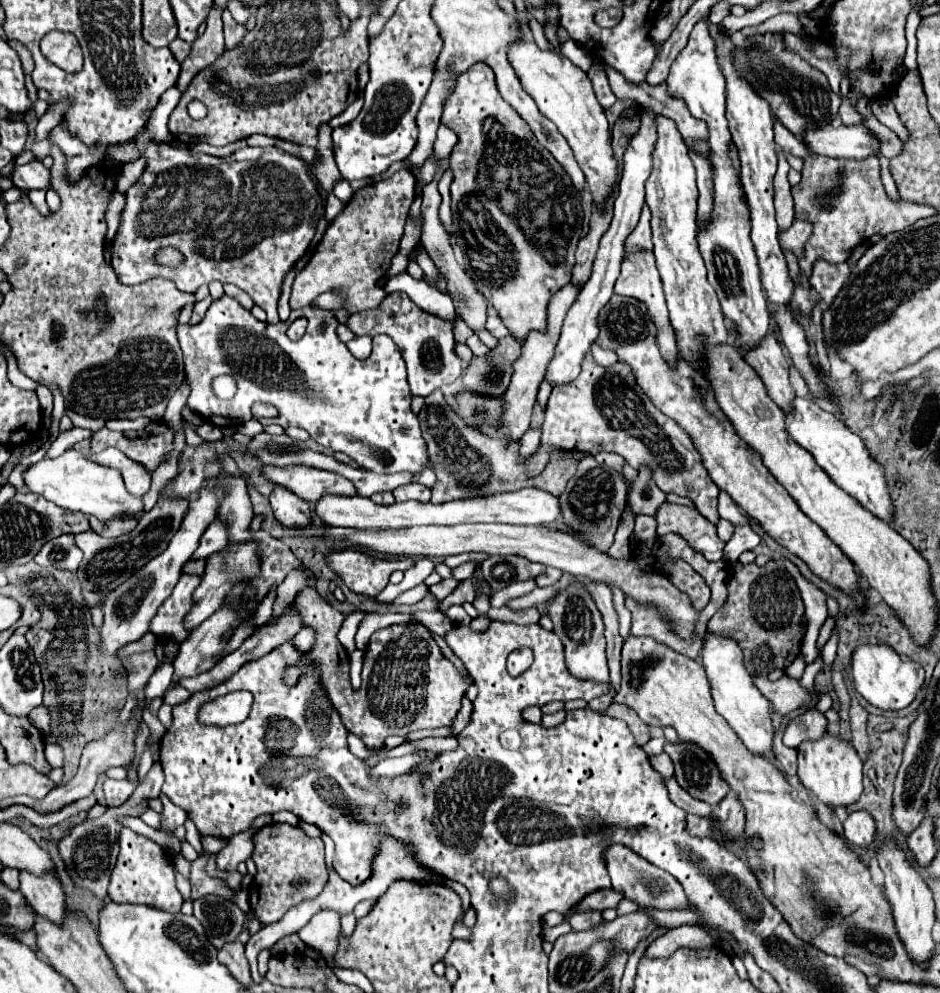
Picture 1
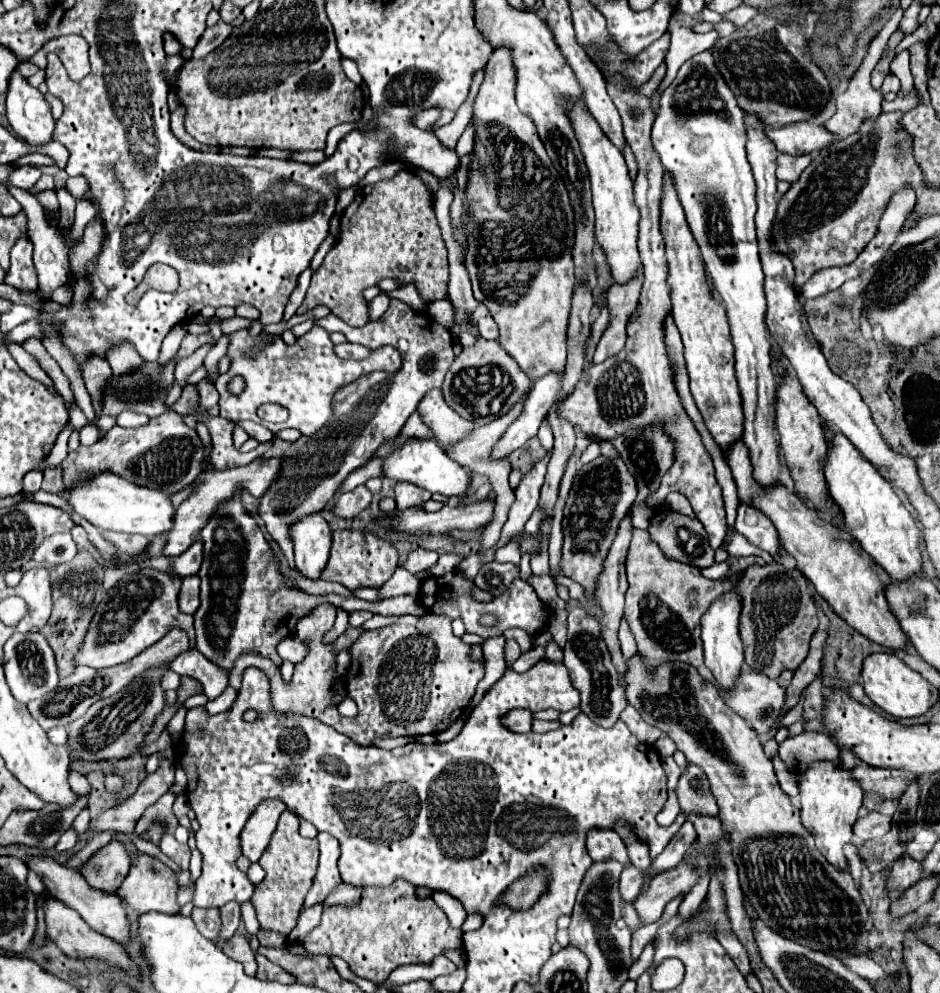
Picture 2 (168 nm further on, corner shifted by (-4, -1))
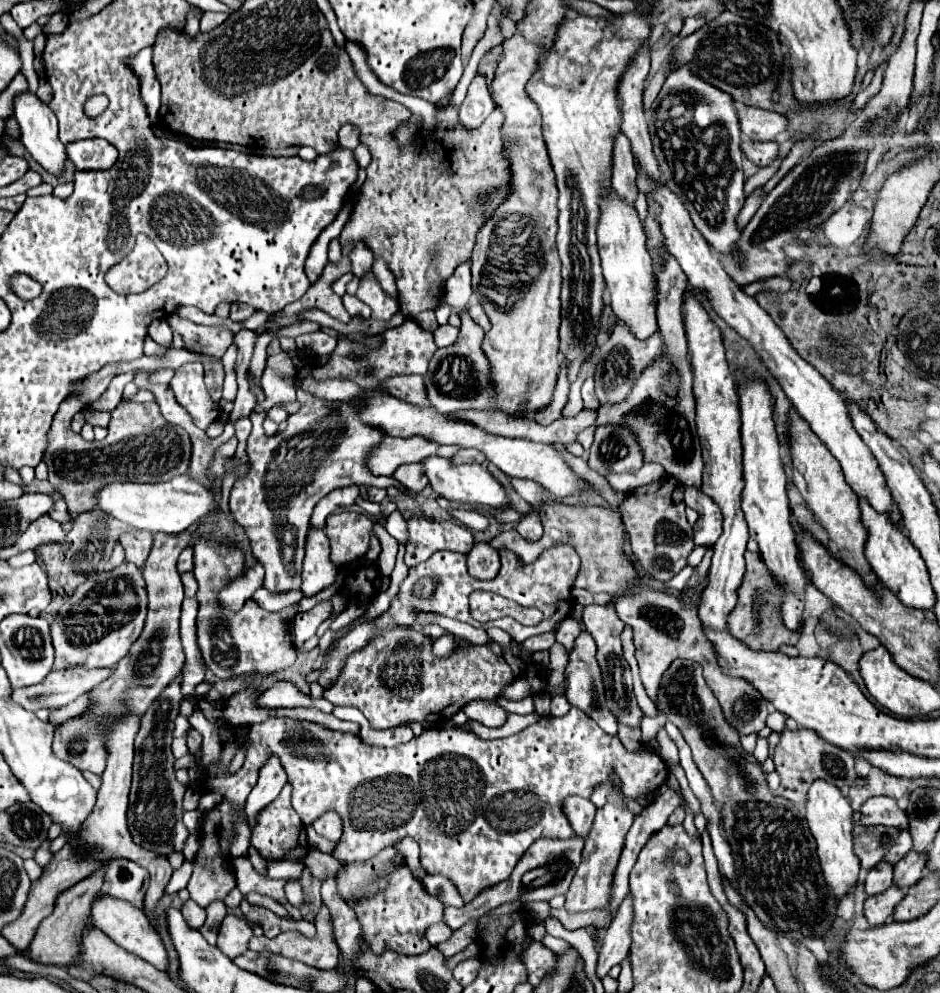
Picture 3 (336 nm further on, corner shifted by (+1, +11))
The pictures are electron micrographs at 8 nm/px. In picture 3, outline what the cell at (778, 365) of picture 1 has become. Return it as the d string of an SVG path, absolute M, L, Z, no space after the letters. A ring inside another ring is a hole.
M795 408L789 414L789 436L791 436L791 456L793 456L793 484L801 492L805 504L813 514L821 520L823 528L827 530L829 538L839 544L843 560L847 566L851 566L859 576L863 576L863 582L875 590L877 576L873 574L873 568L867 564L867 558L863 556L863 548L867 542L867 528L863 526L861 512L859 512L859 500L849 488L849 484L843 478L839 462L833 458L833 454L823 446L823 442L815 436L815 432L809 428L809 424L795 412Z

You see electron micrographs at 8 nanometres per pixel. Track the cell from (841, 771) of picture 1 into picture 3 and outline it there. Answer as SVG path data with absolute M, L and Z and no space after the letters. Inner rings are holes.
M817 780L809 788L805 812L807 812L809 830L817 842L819 866L827 880L827 886L831 888L831 892L837 900L843 900L859 884L859 858L853 852L853 834L851 834L851 830L853 830L851 804L847 798L843 798L839 788L835 788L829 782Z

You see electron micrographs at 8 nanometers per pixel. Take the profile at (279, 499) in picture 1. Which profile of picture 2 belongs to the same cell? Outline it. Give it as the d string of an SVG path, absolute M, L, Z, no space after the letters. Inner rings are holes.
M320 514L302 516L290 528L294 544L294 564L308 578L318 578L328 562L332 530Z

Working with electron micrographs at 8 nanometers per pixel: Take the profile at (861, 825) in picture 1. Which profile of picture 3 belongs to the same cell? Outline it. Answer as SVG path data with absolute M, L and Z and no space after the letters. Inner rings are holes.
M877 796L869 798L861 808L861 824L863 826L887 826L897 830L909 828L909 816L903 808L897 806L895 800Z

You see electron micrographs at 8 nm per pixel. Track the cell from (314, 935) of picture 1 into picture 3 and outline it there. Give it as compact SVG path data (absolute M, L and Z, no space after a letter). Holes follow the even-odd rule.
M289 880L289 882L285 884L285 898L287 898L287 902L293 904L293 906L303 904L303 892L301 892L301 888L299 888L299 880Z

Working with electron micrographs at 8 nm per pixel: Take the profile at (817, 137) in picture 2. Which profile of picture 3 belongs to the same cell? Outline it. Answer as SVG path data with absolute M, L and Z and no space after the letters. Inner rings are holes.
M739 106L737 116L739 116L741 132L751 140L759 140L759 142L777 140L781 138L781 134L787 132L787 118L783 118L773 110Z

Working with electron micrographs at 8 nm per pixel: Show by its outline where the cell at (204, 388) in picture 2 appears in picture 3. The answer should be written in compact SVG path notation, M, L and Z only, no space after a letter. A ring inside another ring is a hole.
M191 362L175 370L173 380L169 382L175 400L191 414L193 422L207 430L211 422L215 422L221 416L219 404L215 404L203 384L203 364Z

